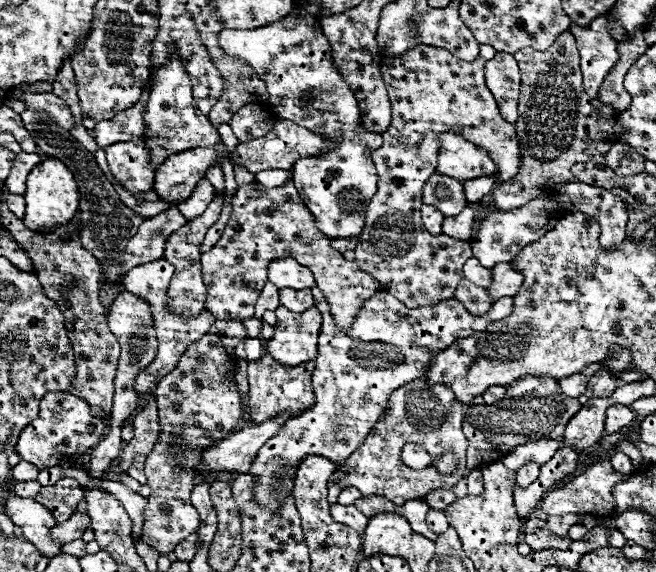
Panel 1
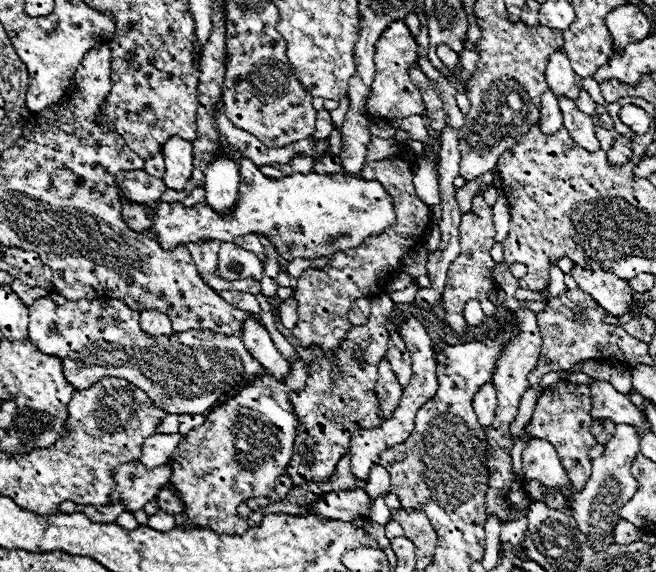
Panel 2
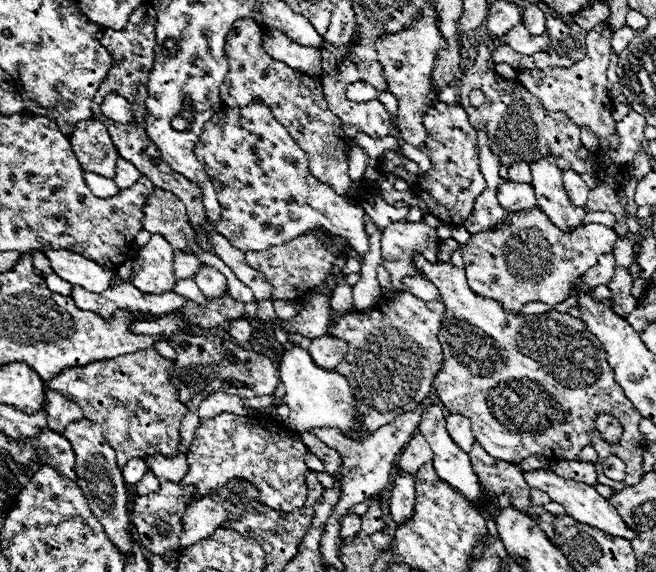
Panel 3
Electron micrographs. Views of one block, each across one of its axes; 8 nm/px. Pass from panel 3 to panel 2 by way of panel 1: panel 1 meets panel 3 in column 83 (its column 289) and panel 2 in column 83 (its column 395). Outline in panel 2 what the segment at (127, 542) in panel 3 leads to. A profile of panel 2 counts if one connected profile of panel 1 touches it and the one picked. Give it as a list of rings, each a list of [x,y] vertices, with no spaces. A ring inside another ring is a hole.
[[[50,294],[46,298],[38,298],[30,312],[30,326],[28,326],[28,340],[44,354],[52,354],[56,358],[64,358],[64,376],[72,384],[74,390],[88,390],[92,384],[100,382],[102,378],[124,378],[144,390],[148,398],[152,398],[154,406],[166,410],[168,414],[204,414],[210,410],[218,400],[224,396],[236,396],[236,388],[244,382],[264,374],[260,362],[256,362],[248,350],[244,348],[238,336],[224,336],[210,330],[188,330],[188,332],[174,332],[172,336],[152,338],[150,334],[140,330],[140,314],[130,310],[124,302],[116,298],[100,298],[100,300],[66,300],[58,294]],[[178,340],[192,340],[192,348],[180,344]],[[142,364],[162,364],[162,384],[160,380],[152,380],[144,376]]]

